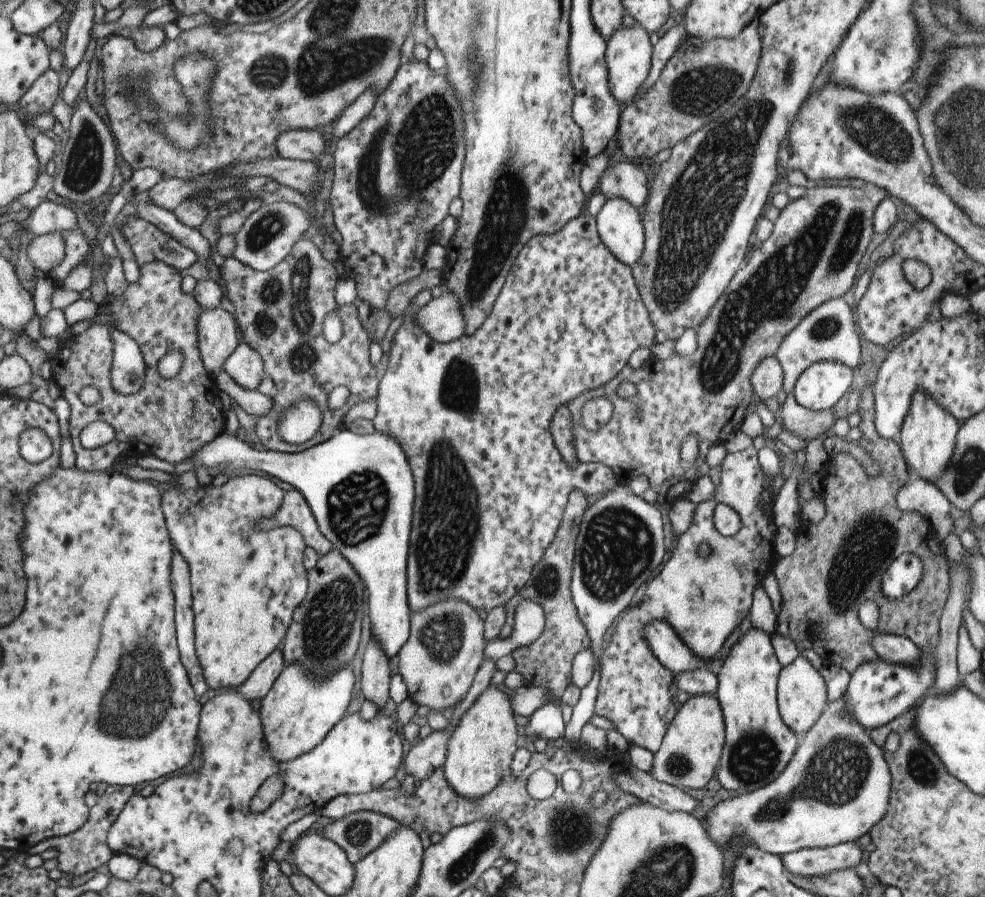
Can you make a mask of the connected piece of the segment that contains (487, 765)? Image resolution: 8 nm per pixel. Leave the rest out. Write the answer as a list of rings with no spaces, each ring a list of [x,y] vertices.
[[[487,684],[476,696],[473,704],[462,712],[446,740],[446,755],[441,766],[443,776],[449,786],[456,793],[459,793],[459,796],[467,797],[468,799],[476,799],[483,796],[492,788],[495,788],[495,785],[502,779],[503,775],[510,772],[510,762],[517,748],[517,744],[515,744],[515,740],[517,740],[515,726],[510,699],[506,693],[501,691],[500,687]]]

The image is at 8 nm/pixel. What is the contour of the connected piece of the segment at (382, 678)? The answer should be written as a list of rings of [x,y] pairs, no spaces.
[[[371,637],[366,644],[361,660],[361,667],[359,668],[361,694],[363,694],[365,700],[372,702],[377,708],[383,708],[388,699],[389,672],[391,671],[391,667],[387,666],[389,659],[383,654],[383,651],[380,650],[377,643]]]

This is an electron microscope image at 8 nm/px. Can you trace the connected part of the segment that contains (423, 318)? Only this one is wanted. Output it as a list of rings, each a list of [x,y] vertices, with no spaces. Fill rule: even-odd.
[[[448,291],[416,308],[414,324],[438,343],[464,338],[464,322],[457,299]]]

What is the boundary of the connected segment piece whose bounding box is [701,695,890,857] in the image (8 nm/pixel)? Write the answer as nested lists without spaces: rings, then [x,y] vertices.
[[[843,695],[838,696],[835,700],[828,701],[828,704],[824,706],[815,724],[811,726],[805,735],[800,737],[793,756],[791,756],[787,766],[779,773],[779,776],[775,777],[775,780],[754,791],[733,794],[731,797],[717,803],[717,806],[712,806],[706,812],[704,822],[701,820],[707,838],[710,839],[712,843],[715,843],[716,846],[721,846],[721,848],[727,848],[733,840],[739,840],[739,842],[743,842],[745,845],[752,845],[763,852],[781,857],[787,853],[798,851],[799,849],[825,848],[841,843],[856,842],[862,834],[868,833],[874,824],[884,815],[890,791],[890,774],[886,760],[882,755],[883,750],[871,740],[869,732],[866,728],[863,728],[862,724],[852,719],[847,713],[843,713],[845,708],[846,704],[844,703]]]

